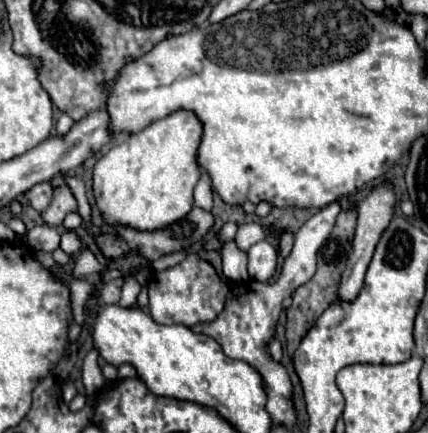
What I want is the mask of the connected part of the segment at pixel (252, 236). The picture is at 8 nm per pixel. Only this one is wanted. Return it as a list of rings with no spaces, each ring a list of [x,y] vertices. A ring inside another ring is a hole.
[[[247,223],[247,225],[239,225],[239,231],[237,231],[237,237],[235,237],[235,243],[247,251],[253,243],[265,239],[265,233],[267,227],[261,225],[261,223]]]

